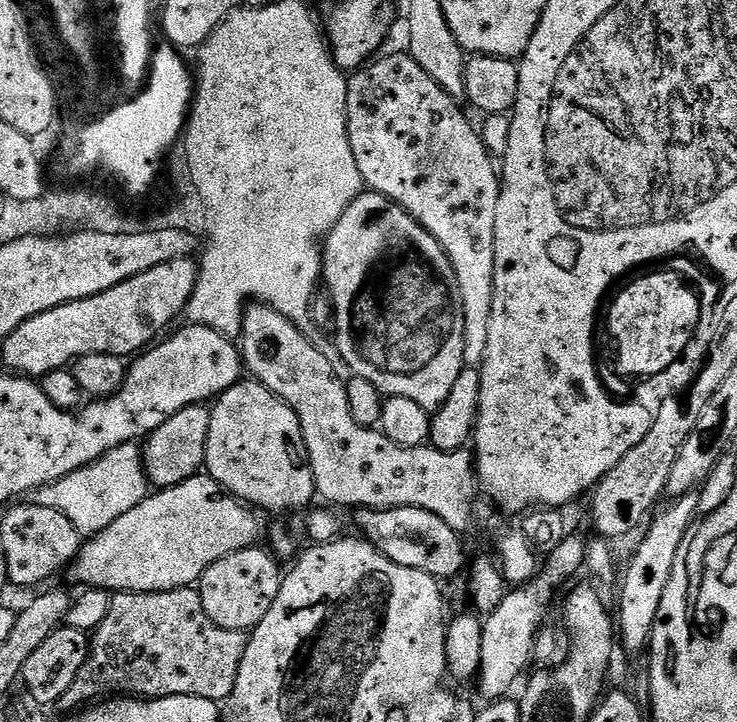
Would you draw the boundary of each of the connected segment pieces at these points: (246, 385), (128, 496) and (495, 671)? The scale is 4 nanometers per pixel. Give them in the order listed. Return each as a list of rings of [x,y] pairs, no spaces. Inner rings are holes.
[[[255,378],[241,379],[240,383],[235,384],[217,396],[210,408],[210,426],[208,427],[208,437],[206,438],[206,454],[204,455],[204,468],[207,475],[213,480],[217,480],[224,487],[225,492],[235,496],[236,499],[244,501],[245,504],[264,512],[296,512],[299,508],[307,509],[311,502],[312,496],[317,495],[316,483],[314,482],[314,474],[312,467],[308,461],[308,451],[306,450],[306,442],[302,438],[302,426],[298,422],[298,418],[294,414],[294,410],[290,410],[290,406],[286,402],[282,402],[271,390],[266,386],[262,386]]]
[[[130,443],[110,450],[90,466],[82,466],[82,470],[76,470],[58,482],[37,488],[34,503],[50,506],[50,510],[66,514],[81,537],[91,538],[106,530],[106,526],[118,522],[122,514],[134,510],[134,506],[138,506],[149,495],[148,473],[144,470],[141,449],[135,443]]]
[[[570,534],[558,546],[558,550],[547,553],[545,562],[527,584],[521,584],[505,591],[502,602],[483,617],[482,654],[478,683],[480,692],[489,696],[489,701],[497,701],[509,695],[516,683],[521,683],[520,675],[531,665],[536,651],[536,636],[545,627],[548,607],[556,596],[556,591],[575,574],[585,567],[586,540]]]

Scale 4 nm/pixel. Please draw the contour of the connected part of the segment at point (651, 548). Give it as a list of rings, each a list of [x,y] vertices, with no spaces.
[[[695,495],[682,496],[673,499],[671,503],[669,508],[661,507],[651,517],[647,525],[648,533],[641,538],[640,545],[637,546],[636,553],[628,564],[628,569],[625,572],[623,569],[622,572],[624,585],[620,588],[618,640],[619,643],[620,640],[624,643],[624,648],[628,652],[642,651],[643,653],[649,647],[658,618],[658,606],[662,606],[662,594],[666,594],[670,574],[674,574],[674,558],[678,558],[678,546],[682,546],[682,538],[686,538],[686,530],[692,524],[692,519],[696,517],[698,500]]]

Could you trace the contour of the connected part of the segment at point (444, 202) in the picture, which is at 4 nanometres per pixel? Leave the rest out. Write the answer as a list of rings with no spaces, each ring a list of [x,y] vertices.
[[[403,51],[396,52],[393,56],[381,55],[373,59],[367,66],[353,71],[348,76],[348,93],[346,94],[346,114],[348,115],[348,137],[350,138],[350,150],[354,150],[354,162],[358,162],[358,170],[362,174],[365,185],[371,191],[380,196],[385,196],[393,204],[407,210],[415,220],[423,226],[435,240],[440,243],[442,250],[452,263],[452,269],[456,275],[456,291],[460,298],[460,309],[464,312],[464,362],[467,367],[479,368],[486,354],[486,337],[490,334],[490,310],[494,298],[494,217],[498,214],[498,198],[500,197],[501,177],[498,175],[498,168],[494,165],[494,158],[486,150],[480,133],[475,123],[464,117],[464,112],[459,108],[457,97],[446,94],[414,58]]]

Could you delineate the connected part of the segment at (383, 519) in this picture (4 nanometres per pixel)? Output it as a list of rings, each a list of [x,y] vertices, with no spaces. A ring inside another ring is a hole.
[[[394,507],[389,509],[357,509],[354,522],[362,530],[361,535],[373,544],[384,557],[398,566],[422,570],[439,580],[458,575],[466,568],[468,557],[464,552],[461,535],[447,526],[436,514],[421,507]]]

